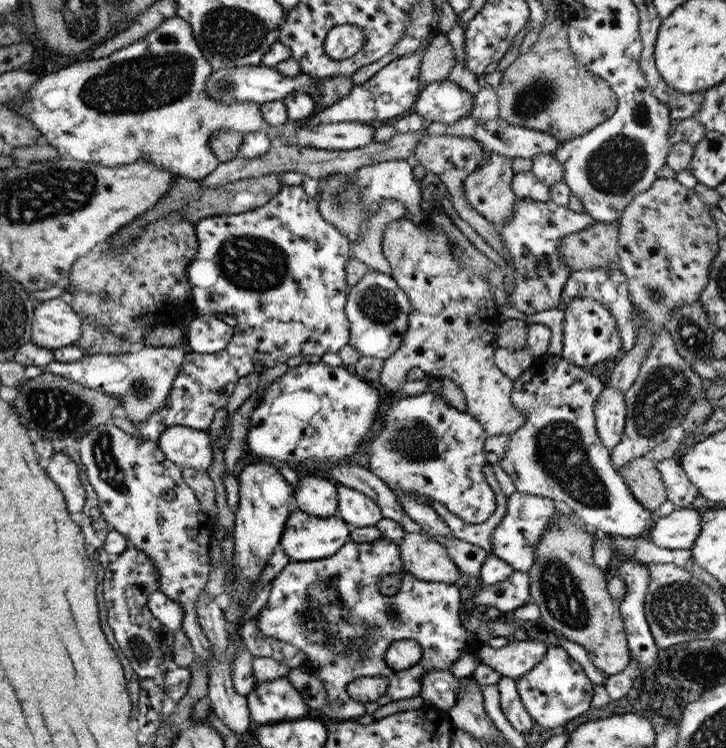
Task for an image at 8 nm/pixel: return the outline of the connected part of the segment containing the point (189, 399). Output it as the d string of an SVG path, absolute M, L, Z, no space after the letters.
M281 185L281 188L269 198L265 204L247 212L242 212L233 215L215 215L199 219L194 223L195 236L197 239L197 252L193 256L193 260L189 262L186 270L187 279L190 285L190 294L192 297L191 305L195 307L198 314L226 314L237 321L237 326L234 328L229 343L218 354L196 354L186 350L183 363L180 367L180 372L173 378L167 400L161 408L155 408L153 415L143 423L132 425L139 431L139 440L155 441L167 428L171 426L183 426L197 431L206 431L210 426L211 420L214 418L215 412L219 408L224 408L227 398L231 394L235 382L242 376L251 372L261 372L268 370L275 363L285 363L288 357L301 356L303 358L310 356L321 356L325 353L337 353L349 340L349 320L345 317L344 309L346 303L346 295L348 294L349 286L346 284L345 264L347 264L347 256L349 256L349 240L333 227L329 221L325 221L319 211L317 211L317 201L305 194L302 186Z

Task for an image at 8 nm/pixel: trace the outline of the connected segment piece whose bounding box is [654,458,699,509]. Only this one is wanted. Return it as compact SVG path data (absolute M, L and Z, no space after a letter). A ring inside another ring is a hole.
M673 459L654 463L665 487L665 498L679 509L690 508L691 502L699 496L697 487L687 479L680 465Z

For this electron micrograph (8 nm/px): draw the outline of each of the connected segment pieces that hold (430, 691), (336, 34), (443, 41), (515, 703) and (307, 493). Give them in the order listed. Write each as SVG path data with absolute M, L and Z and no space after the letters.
M427 670L421 678L419 698L447 711L457 700L457 690L463 686L463 679L457 679L449 670Z
M340 24L331 27L323 40L323 50L328 60L340 61L353 56L365 44L365 33L361 27Z
M445 34L433 35L430 44L421 55L420 81L423 86L446 82L449 70L455 64L454 56Z
M499 677L496 682L499 692L499 706L511 727L517 732L529 732L534 720L523 708L522 702L517 692L515 680L509 677Z
M316 474L301 476L293 490L293 502L297 509L313 518L336 516L336 486Z

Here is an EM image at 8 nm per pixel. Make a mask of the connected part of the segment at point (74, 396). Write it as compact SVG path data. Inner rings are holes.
M43 372L34 379L27 379L16 388L17 395L11 406L40 438L77 438L96 428L99 424L109 423L111 413L116 406L121 406L117 398L103 394L99 390L79 386L67 377Z

